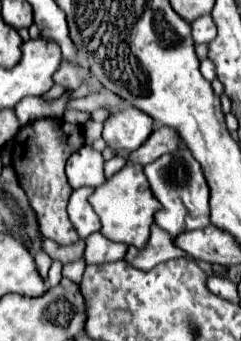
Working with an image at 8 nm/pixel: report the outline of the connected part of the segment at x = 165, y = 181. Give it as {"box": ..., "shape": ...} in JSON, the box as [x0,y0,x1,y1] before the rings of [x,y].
{"box":[144,143,210,237],"shape":[[[182,143],[176,153],[166,153],[164,157],[158,157],[154,163],[148,163],[144,167],[144,173],[150,181],[152,195],[162,203],[162,211],[156,213],[154,223],[168,231],[172,237],[192,231],[192,229],[204,229],[210,225],[210,189],[204,179],[200,163],[192,157],[188,147]]]}

